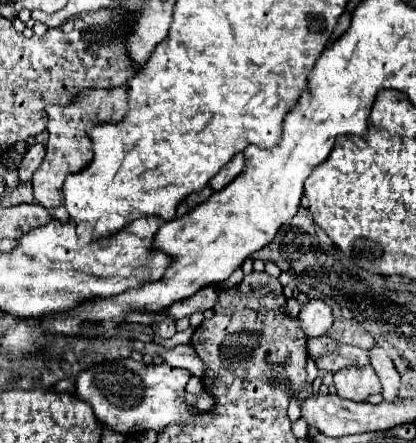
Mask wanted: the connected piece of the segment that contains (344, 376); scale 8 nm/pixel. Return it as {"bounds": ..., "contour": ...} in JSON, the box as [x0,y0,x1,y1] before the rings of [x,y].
{"bounds":[335,366,381,400],"contour":[[[351,366],[335,372],[337,394],[349,400],[365,400],[369,394],[381,392],[379,378],[373,366]]]}

